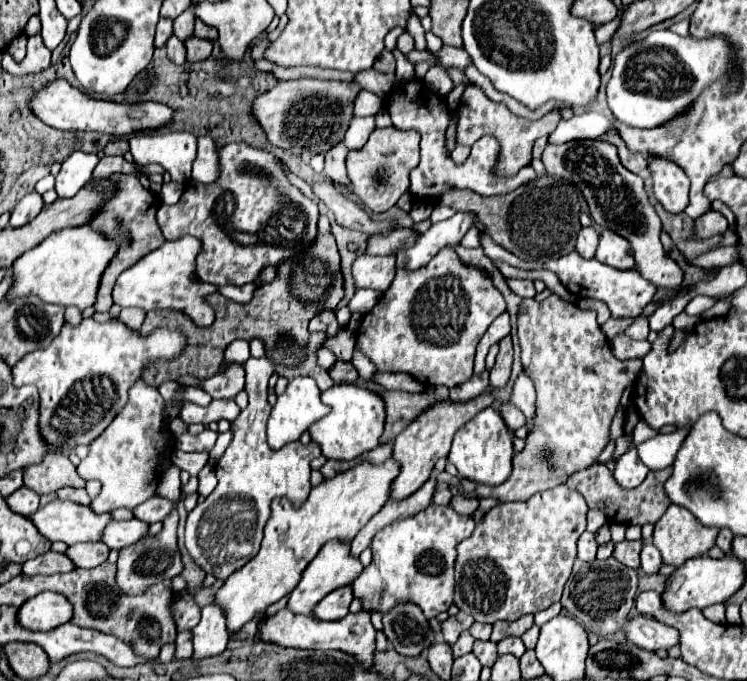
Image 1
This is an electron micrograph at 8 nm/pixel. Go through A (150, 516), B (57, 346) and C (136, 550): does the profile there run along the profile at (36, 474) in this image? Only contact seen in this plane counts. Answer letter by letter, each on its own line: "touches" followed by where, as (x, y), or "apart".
A: apart
B: touches (58, 452)
C: apart

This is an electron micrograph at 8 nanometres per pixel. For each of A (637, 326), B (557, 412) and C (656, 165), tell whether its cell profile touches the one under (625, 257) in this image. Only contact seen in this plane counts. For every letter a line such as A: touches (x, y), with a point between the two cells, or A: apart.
A: apart
B: apart
C: apart

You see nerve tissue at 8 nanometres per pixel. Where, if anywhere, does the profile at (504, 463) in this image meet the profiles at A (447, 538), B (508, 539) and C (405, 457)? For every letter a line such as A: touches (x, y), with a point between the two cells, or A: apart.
A: apart
B: apart
C: touches (463, 425)

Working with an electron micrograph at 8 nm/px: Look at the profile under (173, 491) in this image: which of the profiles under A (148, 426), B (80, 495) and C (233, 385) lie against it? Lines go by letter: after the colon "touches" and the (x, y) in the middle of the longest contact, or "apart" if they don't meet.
A: touches (157, 484)
B: apart
C: apart

